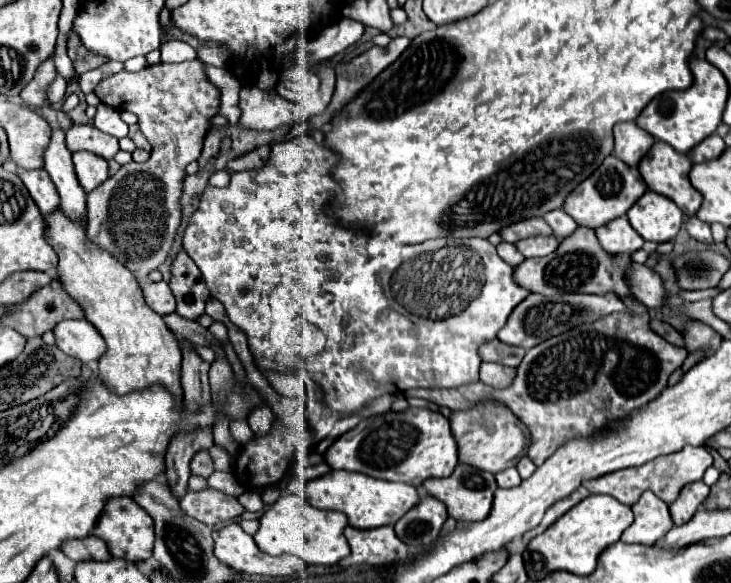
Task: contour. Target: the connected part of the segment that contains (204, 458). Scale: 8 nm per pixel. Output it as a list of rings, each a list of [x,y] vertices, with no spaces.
[[[199,451],[199,455],[195,455],[195,459],[191,461],[191,475],[199,475],[203,479],[207,479],[213,473],[213,463],[207,451]]]

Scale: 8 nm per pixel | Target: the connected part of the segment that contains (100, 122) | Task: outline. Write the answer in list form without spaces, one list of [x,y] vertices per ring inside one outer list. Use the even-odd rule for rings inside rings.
[[[104,103],[97,106],[97,111],[93,119],[95,127],[104,133],[113,135],[118,139],[128,135],[129,127],[121,119],[120,111],[113,107],[109,107]]]

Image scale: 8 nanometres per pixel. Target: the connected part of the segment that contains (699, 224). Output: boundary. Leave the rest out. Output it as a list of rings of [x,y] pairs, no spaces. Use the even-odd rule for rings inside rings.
[[[695,215],[687,219],[687,231],[689,231],[689,235],[691,235],[693,239],[697,239],[697,241],[701,241],[701,243],[705,243],[705,245],[711,245],[711,243],[713,243],[709,225],[703,223],[703,221],[699,221]]]

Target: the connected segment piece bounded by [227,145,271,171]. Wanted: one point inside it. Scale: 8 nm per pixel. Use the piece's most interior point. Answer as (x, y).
(254, 159)

